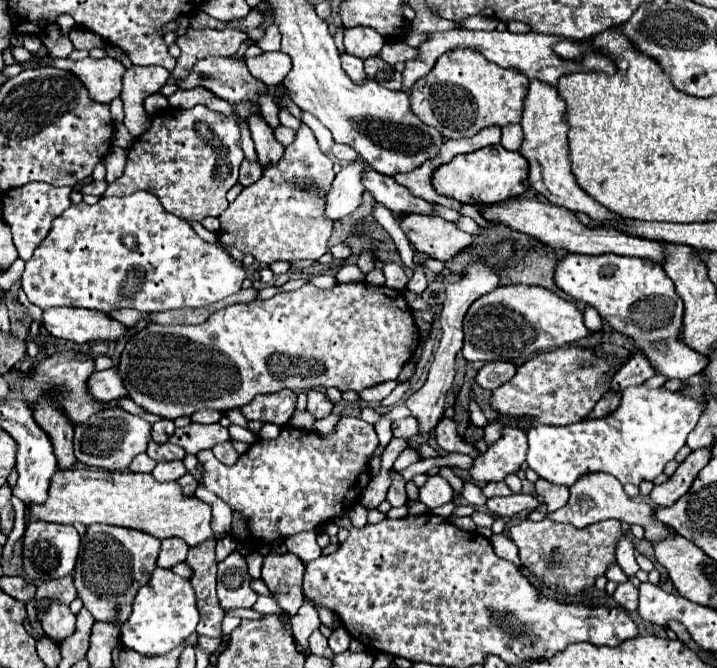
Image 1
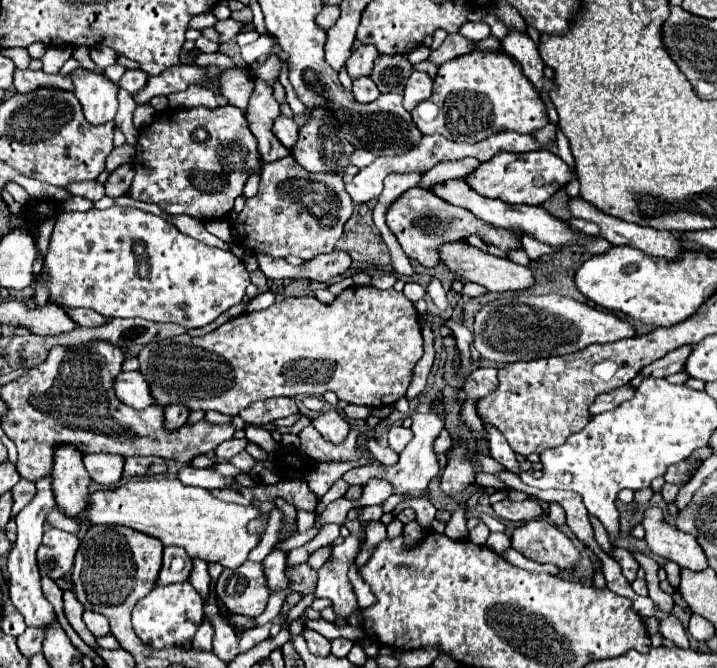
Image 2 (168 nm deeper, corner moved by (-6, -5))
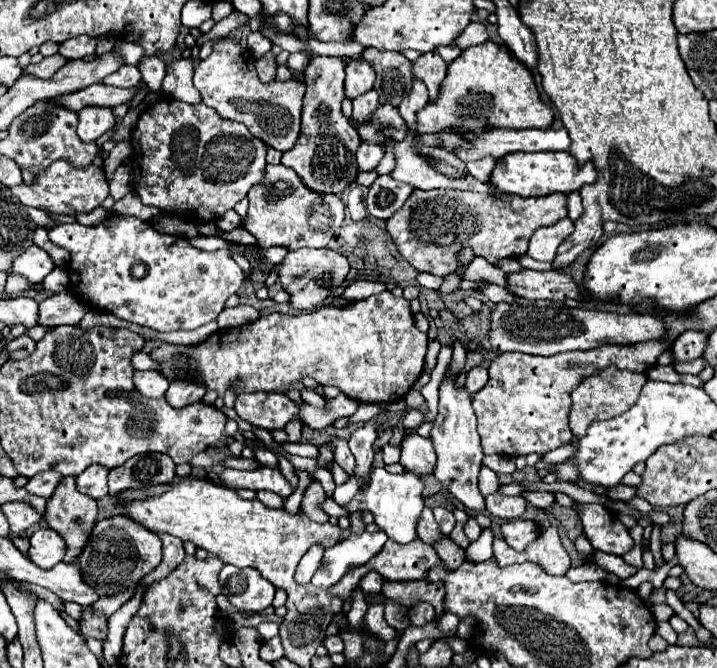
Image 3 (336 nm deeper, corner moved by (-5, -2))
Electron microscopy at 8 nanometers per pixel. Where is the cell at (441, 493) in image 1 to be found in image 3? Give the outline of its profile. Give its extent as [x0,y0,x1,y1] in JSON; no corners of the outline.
[431,380,485,510]

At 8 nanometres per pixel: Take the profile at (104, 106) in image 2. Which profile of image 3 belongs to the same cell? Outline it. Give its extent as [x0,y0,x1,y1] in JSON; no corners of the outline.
[77,106,115,142]

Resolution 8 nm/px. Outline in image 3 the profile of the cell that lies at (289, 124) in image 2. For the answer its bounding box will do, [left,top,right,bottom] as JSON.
[193,38,305,152]

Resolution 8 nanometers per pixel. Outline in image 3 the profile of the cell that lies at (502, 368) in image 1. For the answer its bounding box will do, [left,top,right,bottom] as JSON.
[465,366,489,396]

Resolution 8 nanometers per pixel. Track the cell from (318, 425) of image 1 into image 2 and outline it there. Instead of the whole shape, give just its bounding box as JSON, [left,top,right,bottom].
[367,439,398,465]

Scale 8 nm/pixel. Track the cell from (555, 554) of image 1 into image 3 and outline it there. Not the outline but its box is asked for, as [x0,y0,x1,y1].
[501,520,539,552]

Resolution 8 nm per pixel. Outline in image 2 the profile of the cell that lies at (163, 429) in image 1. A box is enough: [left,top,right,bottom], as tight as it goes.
[164,403,190,429]

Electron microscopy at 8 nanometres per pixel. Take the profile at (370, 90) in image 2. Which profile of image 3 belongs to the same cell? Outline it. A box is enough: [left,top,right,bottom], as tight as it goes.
[353,90,379,122]

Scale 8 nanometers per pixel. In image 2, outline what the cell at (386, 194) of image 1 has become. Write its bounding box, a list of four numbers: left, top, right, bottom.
[386,187,522,269]

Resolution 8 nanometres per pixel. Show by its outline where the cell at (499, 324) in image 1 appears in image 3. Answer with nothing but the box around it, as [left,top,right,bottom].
[487,298,665,356]

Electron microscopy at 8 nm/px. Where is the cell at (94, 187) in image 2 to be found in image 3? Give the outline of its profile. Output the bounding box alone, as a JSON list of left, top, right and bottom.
[11,160,109,214]

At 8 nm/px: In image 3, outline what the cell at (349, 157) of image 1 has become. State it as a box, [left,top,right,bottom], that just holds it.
[357,142,383,170]

